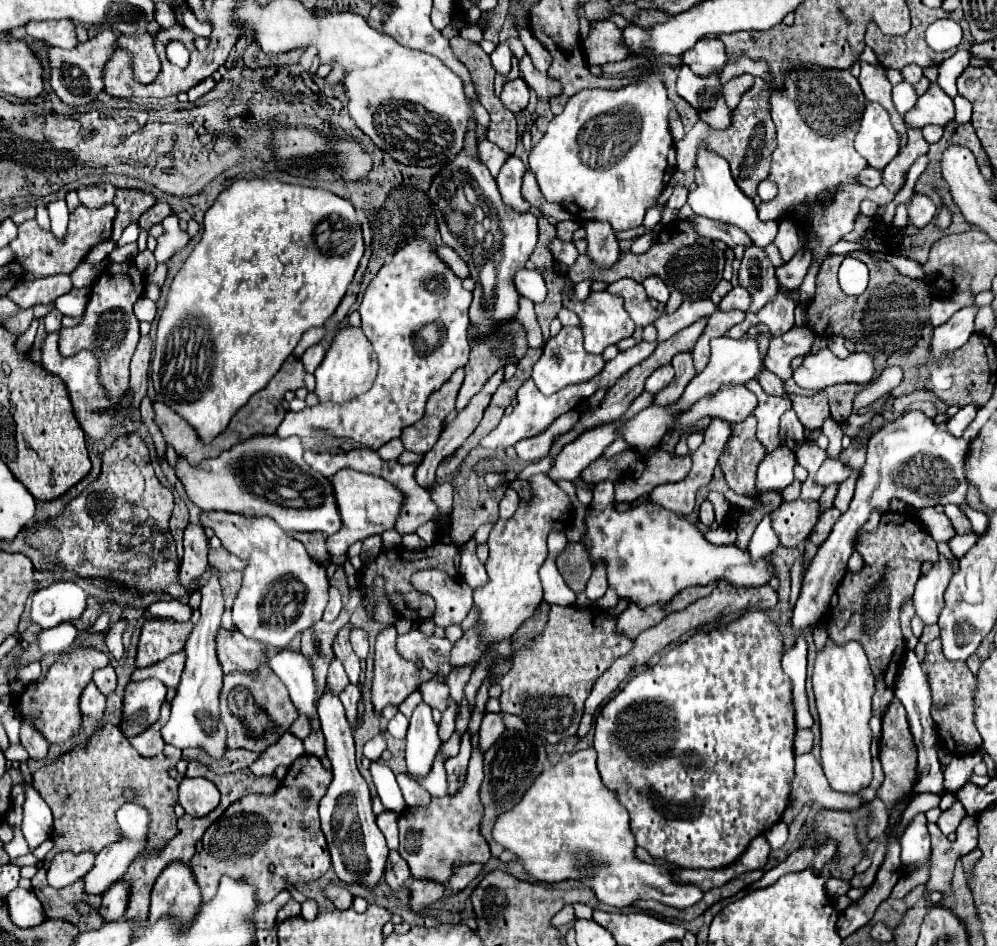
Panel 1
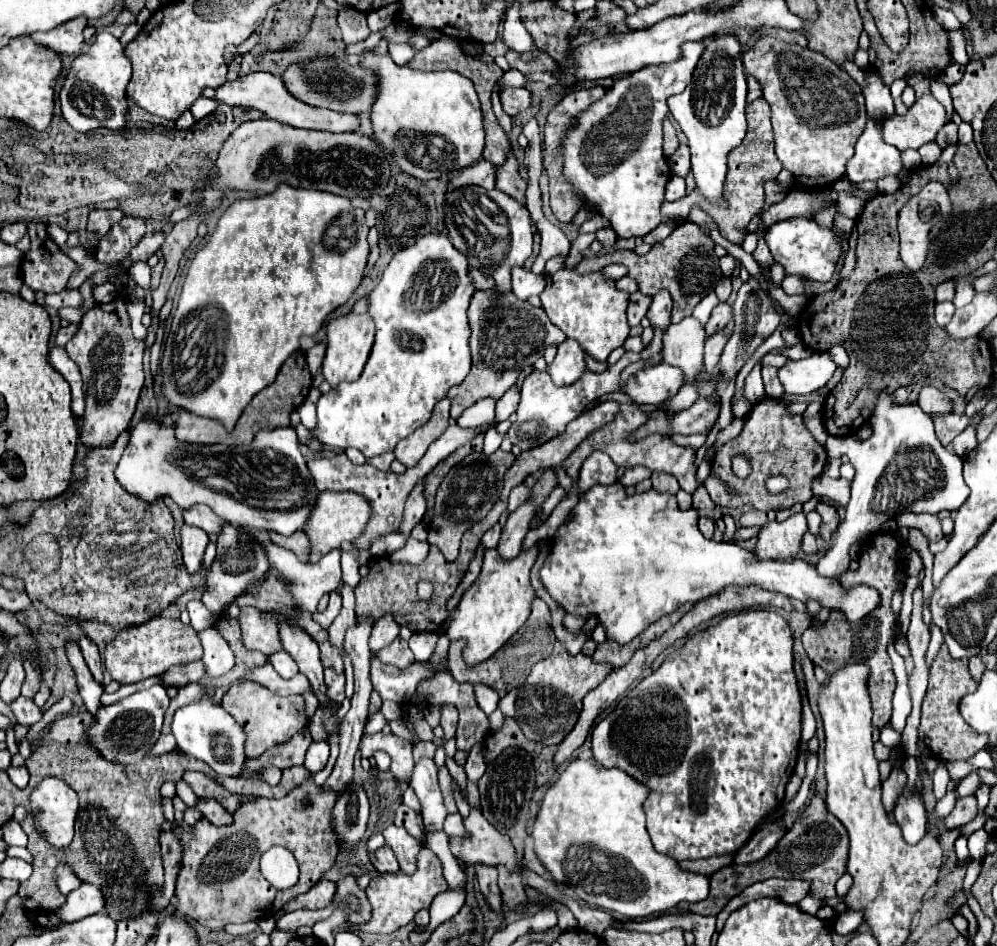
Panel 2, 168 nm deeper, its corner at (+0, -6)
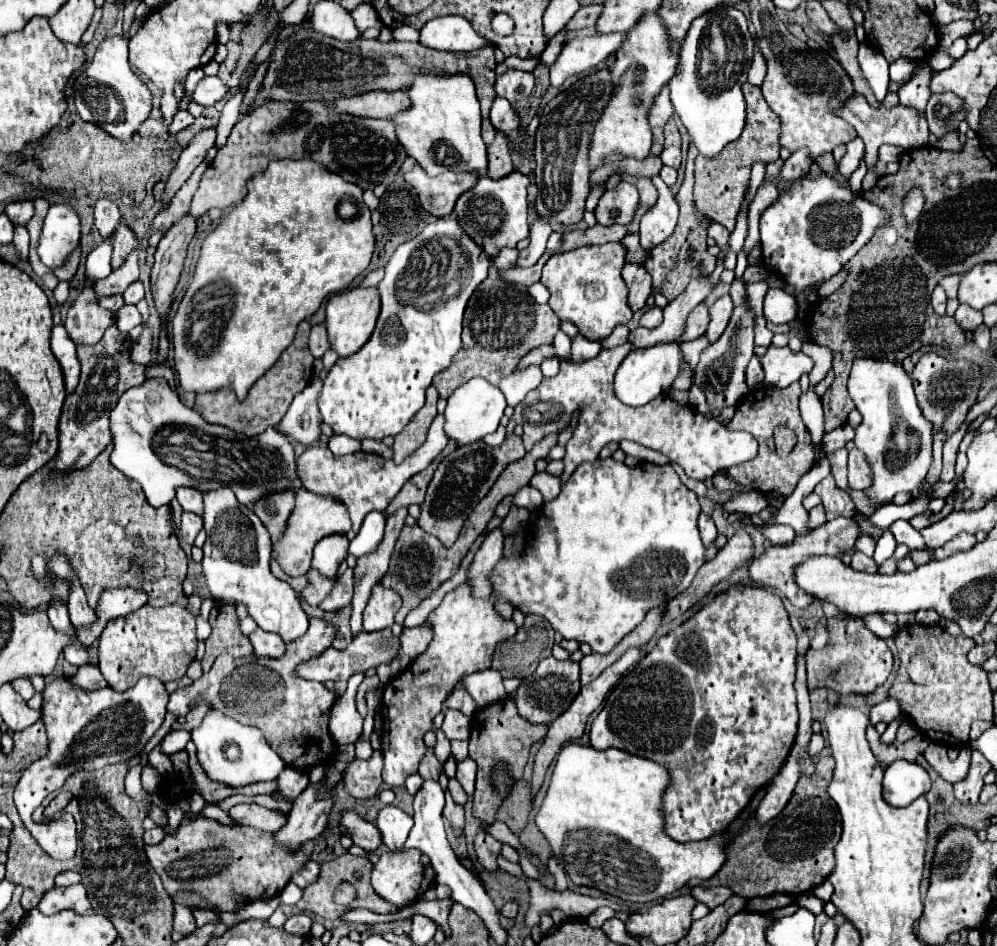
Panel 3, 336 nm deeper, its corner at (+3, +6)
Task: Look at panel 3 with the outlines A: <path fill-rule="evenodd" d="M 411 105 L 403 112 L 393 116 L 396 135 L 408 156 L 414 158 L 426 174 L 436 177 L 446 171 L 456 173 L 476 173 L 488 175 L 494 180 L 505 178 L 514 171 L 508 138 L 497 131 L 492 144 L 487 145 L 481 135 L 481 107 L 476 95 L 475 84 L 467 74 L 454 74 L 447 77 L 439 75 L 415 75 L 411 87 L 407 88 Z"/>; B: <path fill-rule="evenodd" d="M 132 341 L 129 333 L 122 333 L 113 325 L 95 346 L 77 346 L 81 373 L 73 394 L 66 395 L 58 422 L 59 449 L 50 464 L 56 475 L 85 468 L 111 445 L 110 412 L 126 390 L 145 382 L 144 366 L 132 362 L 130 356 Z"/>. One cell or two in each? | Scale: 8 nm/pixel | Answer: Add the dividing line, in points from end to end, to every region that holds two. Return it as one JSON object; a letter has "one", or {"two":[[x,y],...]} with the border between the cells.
{"A":{"two":[[487,145],[487,160],[487,174]]},"B":"one"}

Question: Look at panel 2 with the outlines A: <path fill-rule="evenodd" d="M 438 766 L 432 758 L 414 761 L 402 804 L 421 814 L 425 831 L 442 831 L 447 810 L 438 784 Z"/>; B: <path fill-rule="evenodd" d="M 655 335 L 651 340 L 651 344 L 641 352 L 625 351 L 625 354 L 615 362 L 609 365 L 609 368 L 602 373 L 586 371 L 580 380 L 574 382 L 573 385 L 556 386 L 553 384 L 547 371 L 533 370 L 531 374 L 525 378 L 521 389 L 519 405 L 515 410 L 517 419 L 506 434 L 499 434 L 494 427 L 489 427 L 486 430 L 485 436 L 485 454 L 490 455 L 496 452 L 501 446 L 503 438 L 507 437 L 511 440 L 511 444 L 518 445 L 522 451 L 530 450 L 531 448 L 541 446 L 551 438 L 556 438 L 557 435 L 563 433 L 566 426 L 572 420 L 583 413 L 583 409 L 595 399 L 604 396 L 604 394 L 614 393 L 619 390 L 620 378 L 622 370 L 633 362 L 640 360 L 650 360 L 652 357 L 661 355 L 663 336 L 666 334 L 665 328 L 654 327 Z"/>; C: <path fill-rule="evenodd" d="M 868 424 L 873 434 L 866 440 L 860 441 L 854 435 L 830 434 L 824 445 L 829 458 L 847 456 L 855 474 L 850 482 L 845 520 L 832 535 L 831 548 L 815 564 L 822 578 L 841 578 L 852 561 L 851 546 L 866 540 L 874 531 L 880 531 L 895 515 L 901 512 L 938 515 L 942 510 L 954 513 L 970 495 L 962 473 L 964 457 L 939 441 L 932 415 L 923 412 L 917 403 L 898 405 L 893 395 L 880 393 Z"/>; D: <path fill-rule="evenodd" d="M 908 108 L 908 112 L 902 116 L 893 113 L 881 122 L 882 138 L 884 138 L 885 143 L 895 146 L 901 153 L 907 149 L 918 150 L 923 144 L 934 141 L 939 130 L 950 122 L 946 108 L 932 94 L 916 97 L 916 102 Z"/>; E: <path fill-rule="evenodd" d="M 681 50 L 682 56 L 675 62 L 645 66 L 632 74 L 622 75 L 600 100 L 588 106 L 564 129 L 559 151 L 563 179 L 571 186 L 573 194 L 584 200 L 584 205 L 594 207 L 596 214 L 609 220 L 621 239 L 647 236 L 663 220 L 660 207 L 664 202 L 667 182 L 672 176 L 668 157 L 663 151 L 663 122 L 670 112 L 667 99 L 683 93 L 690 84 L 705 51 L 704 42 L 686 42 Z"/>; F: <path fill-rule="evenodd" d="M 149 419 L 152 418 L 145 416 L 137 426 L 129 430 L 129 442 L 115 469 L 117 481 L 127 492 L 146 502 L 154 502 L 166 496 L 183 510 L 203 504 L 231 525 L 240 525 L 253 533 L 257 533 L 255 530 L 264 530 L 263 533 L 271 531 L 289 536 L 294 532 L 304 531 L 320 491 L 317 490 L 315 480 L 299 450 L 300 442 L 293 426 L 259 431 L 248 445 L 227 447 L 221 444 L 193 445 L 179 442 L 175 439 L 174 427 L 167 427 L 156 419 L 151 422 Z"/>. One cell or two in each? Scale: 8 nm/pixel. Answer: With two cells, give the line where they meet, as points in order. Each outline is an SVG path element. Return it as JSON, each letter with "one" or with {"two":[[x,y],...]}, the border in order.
{"A":{"two":[[408,787],[414,792],[420,803],[421,814]]},"B":"one","C":"one","D":"one","E":"one","F":"one"}

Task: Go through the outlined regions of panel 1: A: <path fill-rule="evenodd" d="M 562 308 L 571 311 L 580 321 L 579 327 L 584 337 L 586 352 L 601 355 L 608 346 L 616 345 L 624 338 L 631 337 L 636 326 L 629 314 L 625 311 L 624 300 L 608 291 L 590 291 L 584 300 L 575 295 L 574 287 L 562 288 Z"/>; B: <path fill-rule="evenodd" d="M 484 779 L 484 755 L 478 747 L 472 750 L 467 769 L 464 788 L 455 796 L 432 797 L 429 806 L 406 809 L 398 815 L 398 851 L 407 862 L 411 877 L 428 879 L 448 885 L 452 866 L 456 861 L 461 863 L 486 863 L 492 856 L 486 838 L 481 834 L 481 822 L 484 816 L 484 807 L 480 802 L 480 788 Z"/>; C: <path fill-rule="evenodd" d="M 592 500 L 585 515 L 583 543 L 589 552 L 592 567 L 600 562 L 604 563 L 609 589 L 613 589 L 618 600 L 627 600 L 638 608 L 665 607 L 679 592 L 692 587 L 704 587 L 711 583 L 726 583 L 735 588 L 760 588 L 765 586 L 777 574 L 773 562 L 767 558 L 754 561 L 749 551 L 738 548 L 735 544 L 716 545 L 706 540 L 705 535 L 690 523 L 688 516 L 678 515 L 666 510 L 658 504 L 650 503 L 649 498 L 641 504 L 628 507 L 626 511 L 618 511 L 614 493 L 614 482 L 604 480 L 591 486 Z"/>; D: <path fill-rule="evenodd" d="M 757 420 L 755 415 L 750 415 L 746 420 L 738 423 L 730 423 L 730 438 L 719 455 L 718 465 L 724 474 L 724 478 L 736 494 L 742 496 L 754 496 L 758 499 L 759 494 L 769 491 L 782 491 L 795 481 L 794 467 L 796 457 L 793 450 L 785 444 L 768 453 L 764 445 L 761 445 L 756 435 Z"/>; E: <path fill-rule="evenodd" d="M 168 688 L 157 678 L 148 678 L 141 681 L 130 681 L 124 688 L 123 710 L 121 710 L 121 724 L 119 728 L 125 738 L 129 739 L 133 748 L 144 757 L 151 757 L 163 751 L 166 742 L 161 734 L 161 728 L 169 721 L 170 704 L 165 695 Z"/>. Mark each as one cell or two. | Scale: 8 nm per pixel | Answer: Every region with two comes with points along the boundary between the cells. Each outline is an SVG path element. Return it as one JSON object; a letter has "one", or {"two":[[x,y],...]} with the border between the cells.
{"A":"one","B":"one","C":"one","D":{"two":[[768,453],[757,466],[755,491],[758,494]]},"E":{"two":[[165,700],[159,709],[158,718],[142,732],[129,739]]}}

